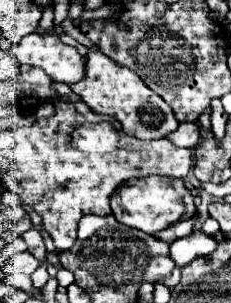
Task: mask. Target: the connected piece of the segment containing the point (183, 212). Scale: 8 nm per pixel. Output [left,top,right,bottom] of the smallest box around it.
[110,175,196,235]

